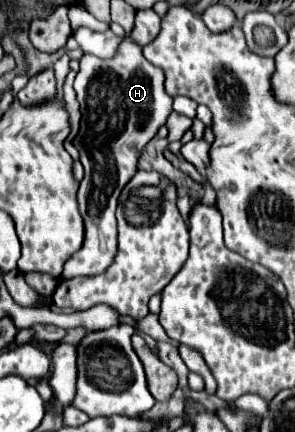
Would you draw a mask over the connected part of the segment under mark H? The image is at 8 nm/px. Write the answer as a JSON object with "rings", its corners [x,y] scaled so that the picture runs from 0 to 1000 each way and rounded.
{"rings":[[[424,90],[383,137],[336,137],[322,127],[281,127],[275,132],[275,160],[254,178],[254,215],[261,234],[275,243],[275,299],[261,322],[247,326],[254,345],[275,359],[275,377],[288,387],[288,410],[268,428],[261,465],[268,488],[288,512],[288,558],[268,581],[254,581],[214,623],[214,646],[268,641],[268,637],[336,637],[342,627],[363,627],[363,618],[390,600],[397,581],[397,461],[410,451],[410,438],[424,424],[458,405],[471,363],[492,345],[492,336],[532,313],[539,294],[559,289],[573,262],[586,257],[586,229],[553,206],[553,164],[539,155],[519,155],[478,123],[478,109],[451,100],[444,90]]]}

